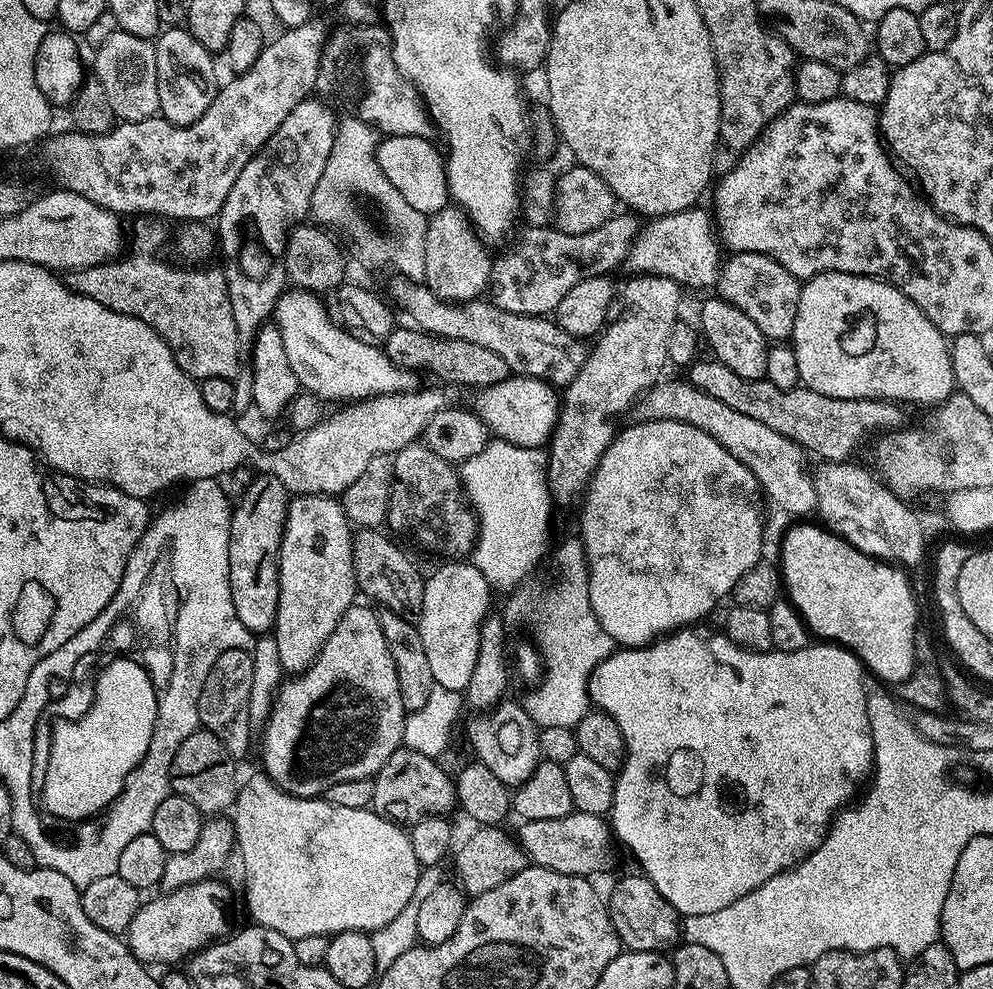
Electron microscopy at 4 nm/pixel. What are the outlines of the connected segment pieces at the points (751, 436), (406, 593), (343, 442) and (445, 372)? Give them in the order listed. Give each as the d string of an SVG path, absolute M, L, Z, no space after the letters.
M657 382L639 397L635 405L634 412L637 412L641 421L645 420L673 420L694 426L698 430L705 432L714 440L722 445L730 454L746 466L754 474L759 491L764 492L781 508L784 512L796 516L792 518L804 518L808 511L814 508L814 488L804 477L804 472L800 469L800 463L806 459L806 453L799 444L795 444L790 438L778 434L778 430L770 430L770 426L762 426L762 422L754 422L754 418L746 418L746 414L738 414L738 410L730 410L721 400L715 400L704 395L703 392L691 387L675 388L672 384Z
M361 528L353 535L352 557L357 589L363 595L365 592L369 601L377 600L372 602L382 604L383 609L415 621L422 614L425 577L420 576L415 562L391 540L393 537L383 536L382 533L374 528Z
M445 387L422 388L392 393L359 401L315 427L307 429L281 450L265 451L251 437L245 441L245 454L237 467L248 466L259 475L278 478L291 495L343 495L351 483L366 470L367 463L378 456L395 455L406 445L415 443L428 427L434 414L449 407L451 400Z
M393 327L382 347L385 355L394 366L404 368L408 372L419 373L420 368L433 372L437 381L445 385L457 384L460 388L479 390L508 379L510 373L506 362L494 350L486 350L486 346L478 346L478 342L462 342L461 340L448 340L444 336L429 336L427 332L415 327Z

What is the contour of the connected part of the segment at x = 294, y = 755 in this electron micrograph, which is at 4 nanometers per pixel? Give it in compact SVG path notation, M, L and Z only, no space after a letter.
M363 603L353 604L346 610L346 614L342 614L338 626L334 626L334 634L330 634L330 638L326 638L322 650L316 655L316 661L303 674L293 675L281 683L276 694L276 700L272 703L272 713L269 714L268 721L264 723L262 729L264 741L260 744L260 760L264 763L263 775L269 776L283 792L291 796L316 798L330 786L338 786L342 782L372 778L382 770L382 766L386 765L386 760L404 743L404 718L406 713L402 706L402 694L398 690L398 674L394 670L394 658L390 658L390 646L386 646L386 634L382 634L377 609Z

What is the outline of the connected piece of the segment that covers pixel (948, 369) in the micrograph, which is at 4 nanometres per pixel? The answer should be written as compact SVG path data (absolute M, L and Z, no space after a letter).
M823 272L817 276L812 276L803 281L800 297L796 302L796 307L792 313L792 332L790 335L790 349L795 360L795 366L799 379L803 387L814 390L818 394L826 394L830 398L846 398L847 400L891 400L899 402L901 405L907 404L928 404L935 406L940 401L952 395L954 391L954 381L952 378L952 353L949 345L946 343L946 337L943 332L939 332L918 310L916 304L906 298L906 294L899 292L892 284L886 283L883 278L875 276L855 276L845 272Z

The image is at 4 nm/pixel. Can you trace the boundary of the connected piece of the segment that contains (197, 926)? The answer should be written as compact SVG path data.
M200 881L188 887L171 889L156 900L147 899L131 920L126 933L127 946L136 959L144 964L152 962L172 966L174 962L185 961L210 941L223 937L227 933L226 918L220 914L216 902L223 896L224 888L216 882Z

